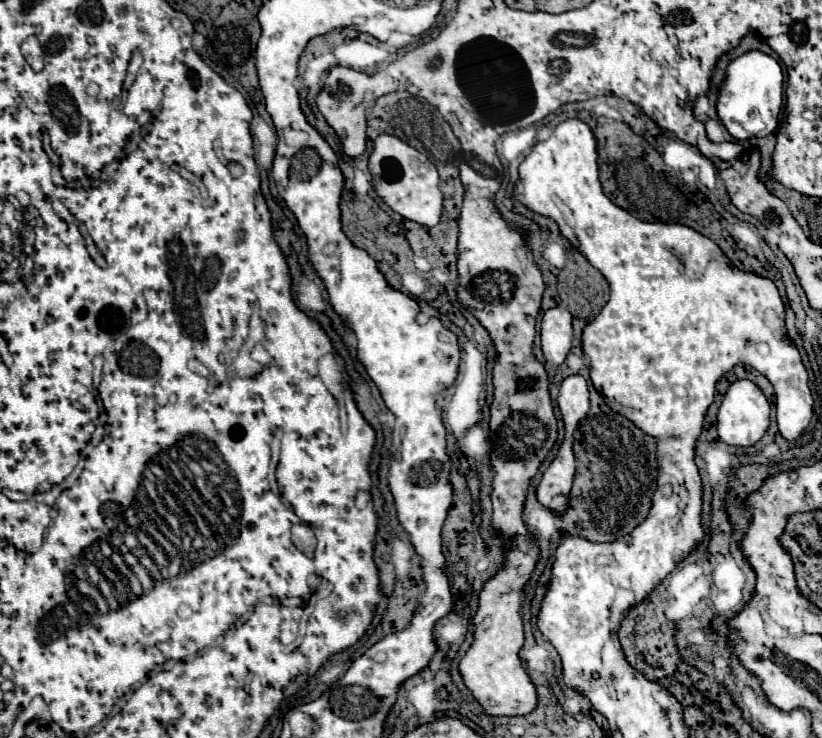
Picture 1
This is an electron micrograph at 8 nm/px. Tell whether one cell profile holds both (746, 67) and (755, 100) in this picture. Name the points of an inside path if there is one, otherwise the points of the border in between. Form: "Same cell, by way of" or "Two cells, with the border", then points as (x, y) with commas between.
Same cell, by way of (759, 88)

